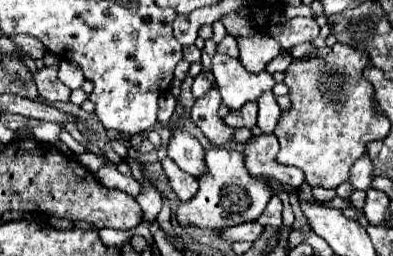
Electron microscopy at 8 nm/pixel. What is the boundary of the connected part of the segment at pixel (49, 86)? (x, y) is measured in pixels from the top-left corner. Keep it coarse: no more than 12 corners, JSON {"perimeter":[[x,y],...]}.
{"perimeter":[[59,65],[33,75],[41,97],[69,101],[71,89],[57,79]]}

